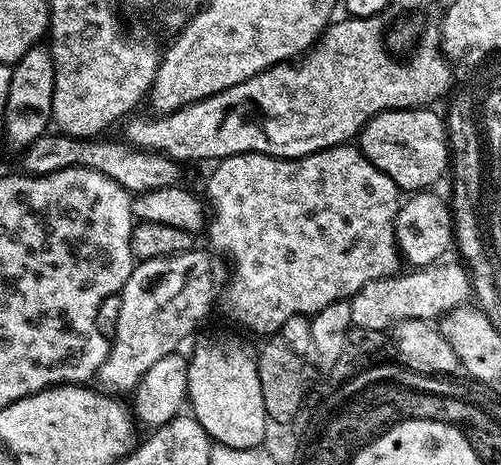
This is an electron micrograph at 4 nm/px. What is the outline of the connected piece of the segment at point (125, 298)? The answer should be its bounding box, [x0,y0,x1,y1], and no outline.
[95,250,227,392]

